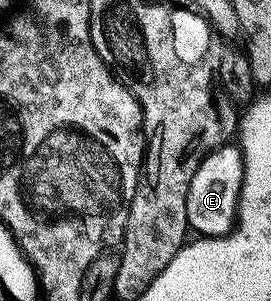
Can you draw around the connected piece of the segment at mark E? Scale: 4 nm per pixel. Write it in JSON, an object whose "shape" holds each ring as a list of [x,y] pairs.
{"shape":[[[223,144],[213,150],[196,168],[196,176],[192,176],[192,184],[188,188],[188,220],[187,227],[195,235],[207,238],[221,238],[229,234],[238,217],[238,197],[242,191],[242,151],[237,145]]]}

